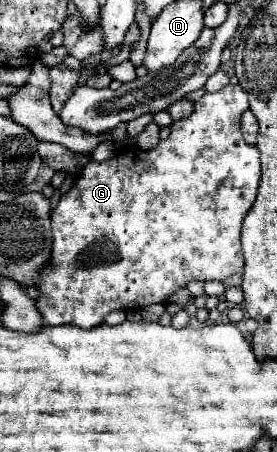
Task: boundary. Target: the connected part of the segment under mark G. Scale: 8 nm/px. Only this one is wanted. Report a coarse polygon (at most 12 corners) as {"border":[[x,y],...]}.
{"border":[[248,95],[90,161],[52,213],[46,325],[242,273]]}

